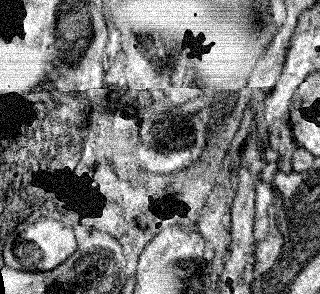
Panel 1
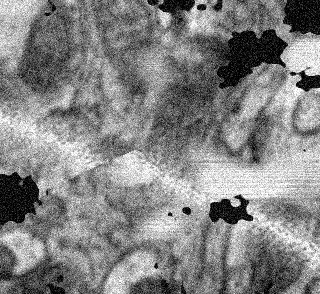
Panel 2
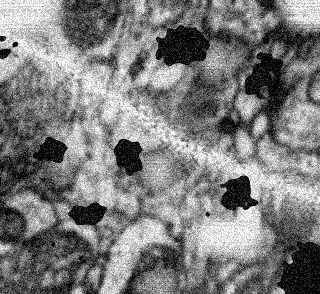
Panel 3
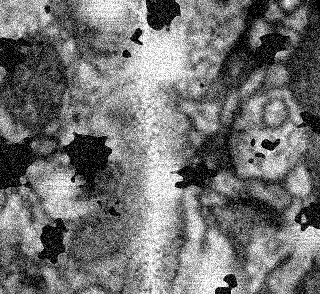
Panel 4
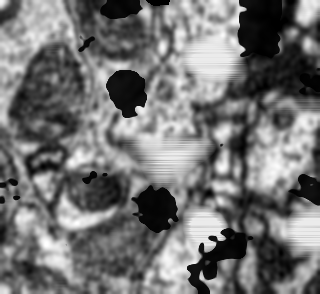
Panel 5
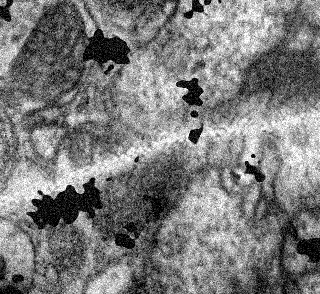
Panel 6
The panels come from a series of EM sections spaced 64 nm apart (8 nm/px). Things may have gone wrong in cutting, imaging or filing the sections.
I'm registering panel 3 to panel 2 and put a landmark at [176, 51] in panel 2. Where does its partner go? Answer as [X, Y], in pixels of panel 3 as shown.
[218, 0]

